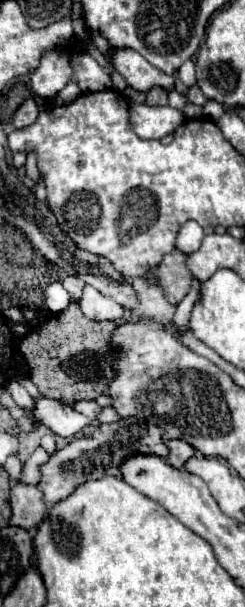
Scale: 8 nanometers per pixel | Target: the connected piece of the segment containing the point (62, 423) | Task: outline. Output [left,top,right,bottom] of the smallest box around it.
[32,394,92,436]

